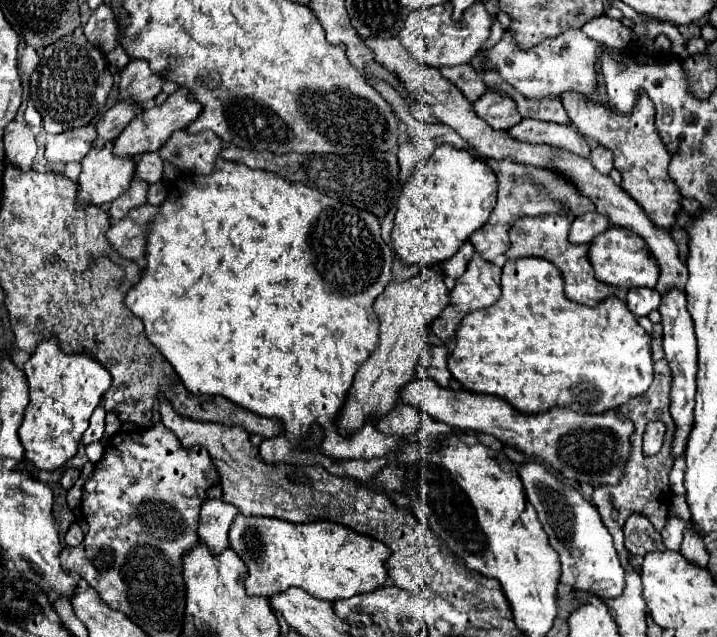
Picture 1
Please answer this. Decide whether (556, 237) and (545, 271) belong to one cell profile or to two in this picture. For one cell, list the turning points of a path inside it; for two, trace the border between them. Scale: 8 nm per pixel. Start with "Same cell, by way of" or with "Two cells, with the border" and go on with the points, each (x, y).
Two cells, with the border (507, 260), (532, 257), (548, 260), (553, 266), (558, 268), (560, 275), (563, 275), (565, 296), (569, 300), (587, 307)

